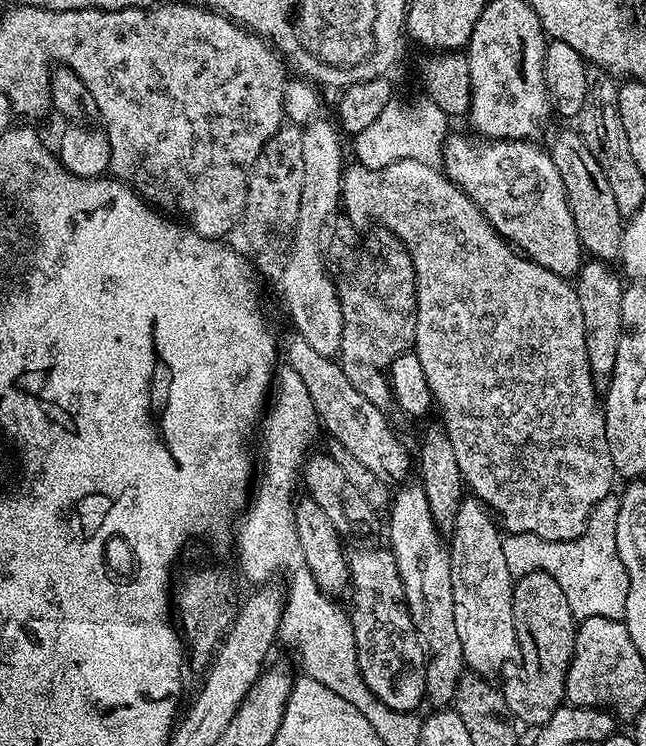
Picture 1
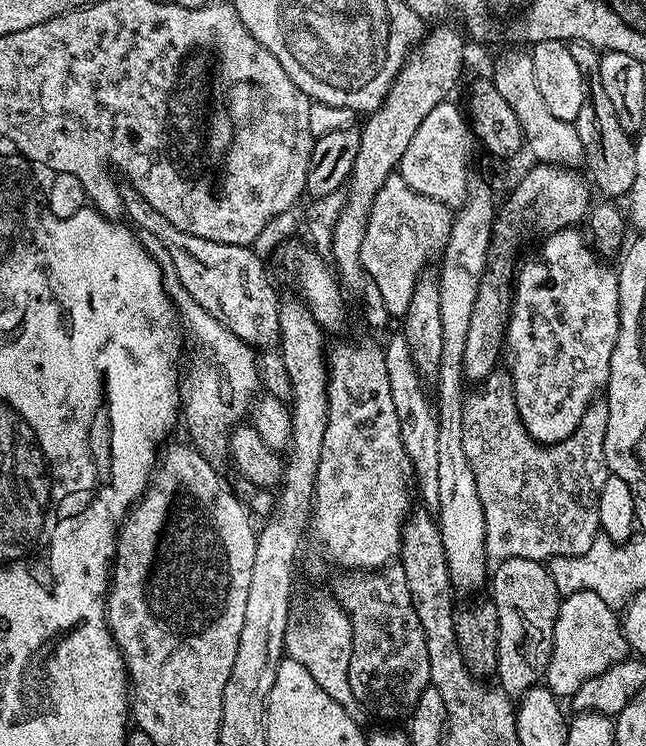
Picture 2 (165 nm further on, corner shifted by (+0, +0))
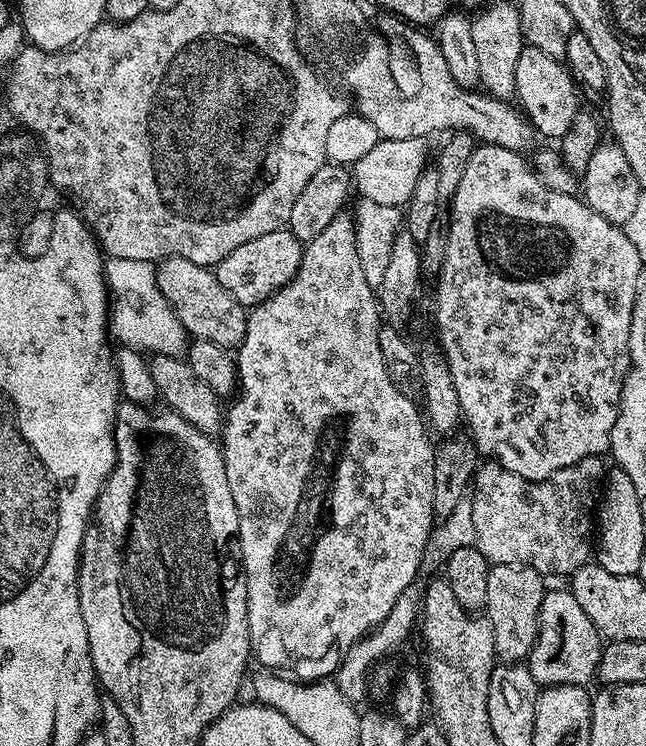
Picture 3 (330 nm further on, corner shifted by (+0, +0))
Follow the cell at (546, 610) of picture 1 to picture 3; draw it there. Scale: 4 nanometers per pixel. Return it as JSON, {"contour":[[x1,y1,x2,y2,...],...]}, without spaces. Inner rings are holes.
{"contour":[[494,564,486,582,486,615,492,627,497,661,519,664,527,661,538,634,538,614,546,591,545,577,521,564]]}

